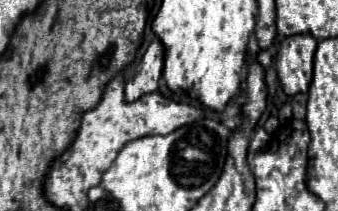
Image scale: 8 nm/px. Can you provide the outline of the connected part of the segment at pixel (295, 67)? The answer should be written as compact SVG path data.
M295 35L281 41L275 55L275 67L285 95L293 97L309 91L315 49L317 41L311 35Z

